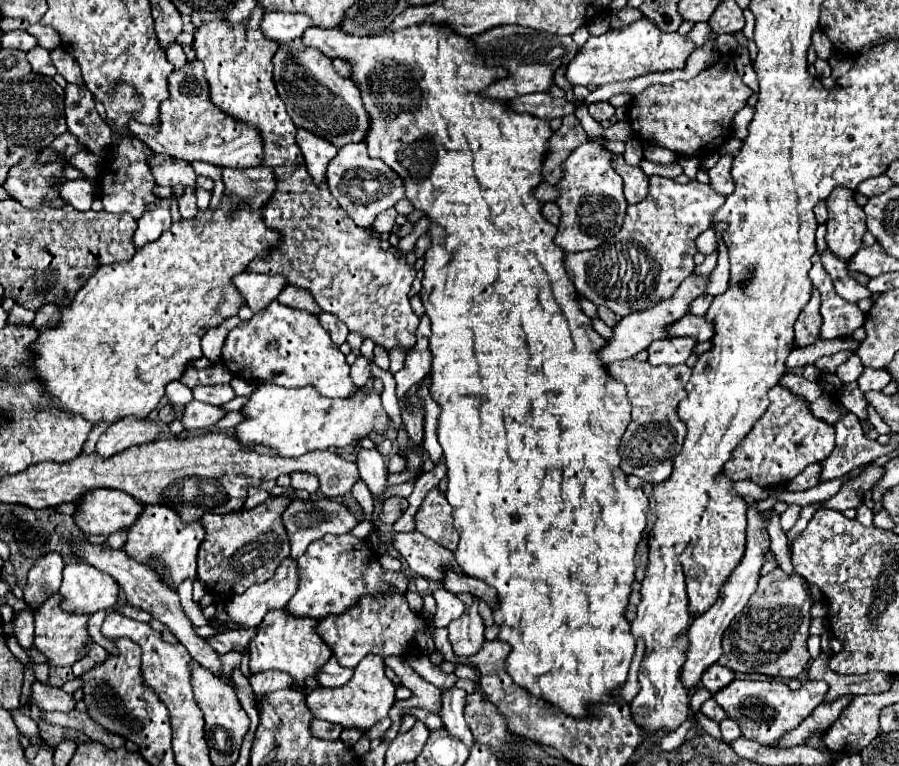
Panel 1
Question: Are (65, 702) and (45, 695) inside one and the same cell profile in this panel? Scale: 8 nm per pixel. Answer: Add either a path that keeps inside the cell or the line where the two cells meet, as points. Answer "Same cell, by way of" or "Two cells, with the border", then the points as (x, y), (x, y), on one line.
Same cell, by way of (54, 702)

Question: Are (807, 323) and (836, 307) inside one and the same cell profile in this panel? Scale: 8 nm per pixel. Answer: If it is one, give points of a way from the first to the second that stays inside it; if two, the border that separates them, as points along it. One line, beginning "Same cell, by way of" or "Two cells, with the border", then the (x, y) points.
Two cells, with the border (814, 290), (818, 291), (821, 296), (820, 314), (822, 315), (823, 320), (821, 329), (821, 340)

